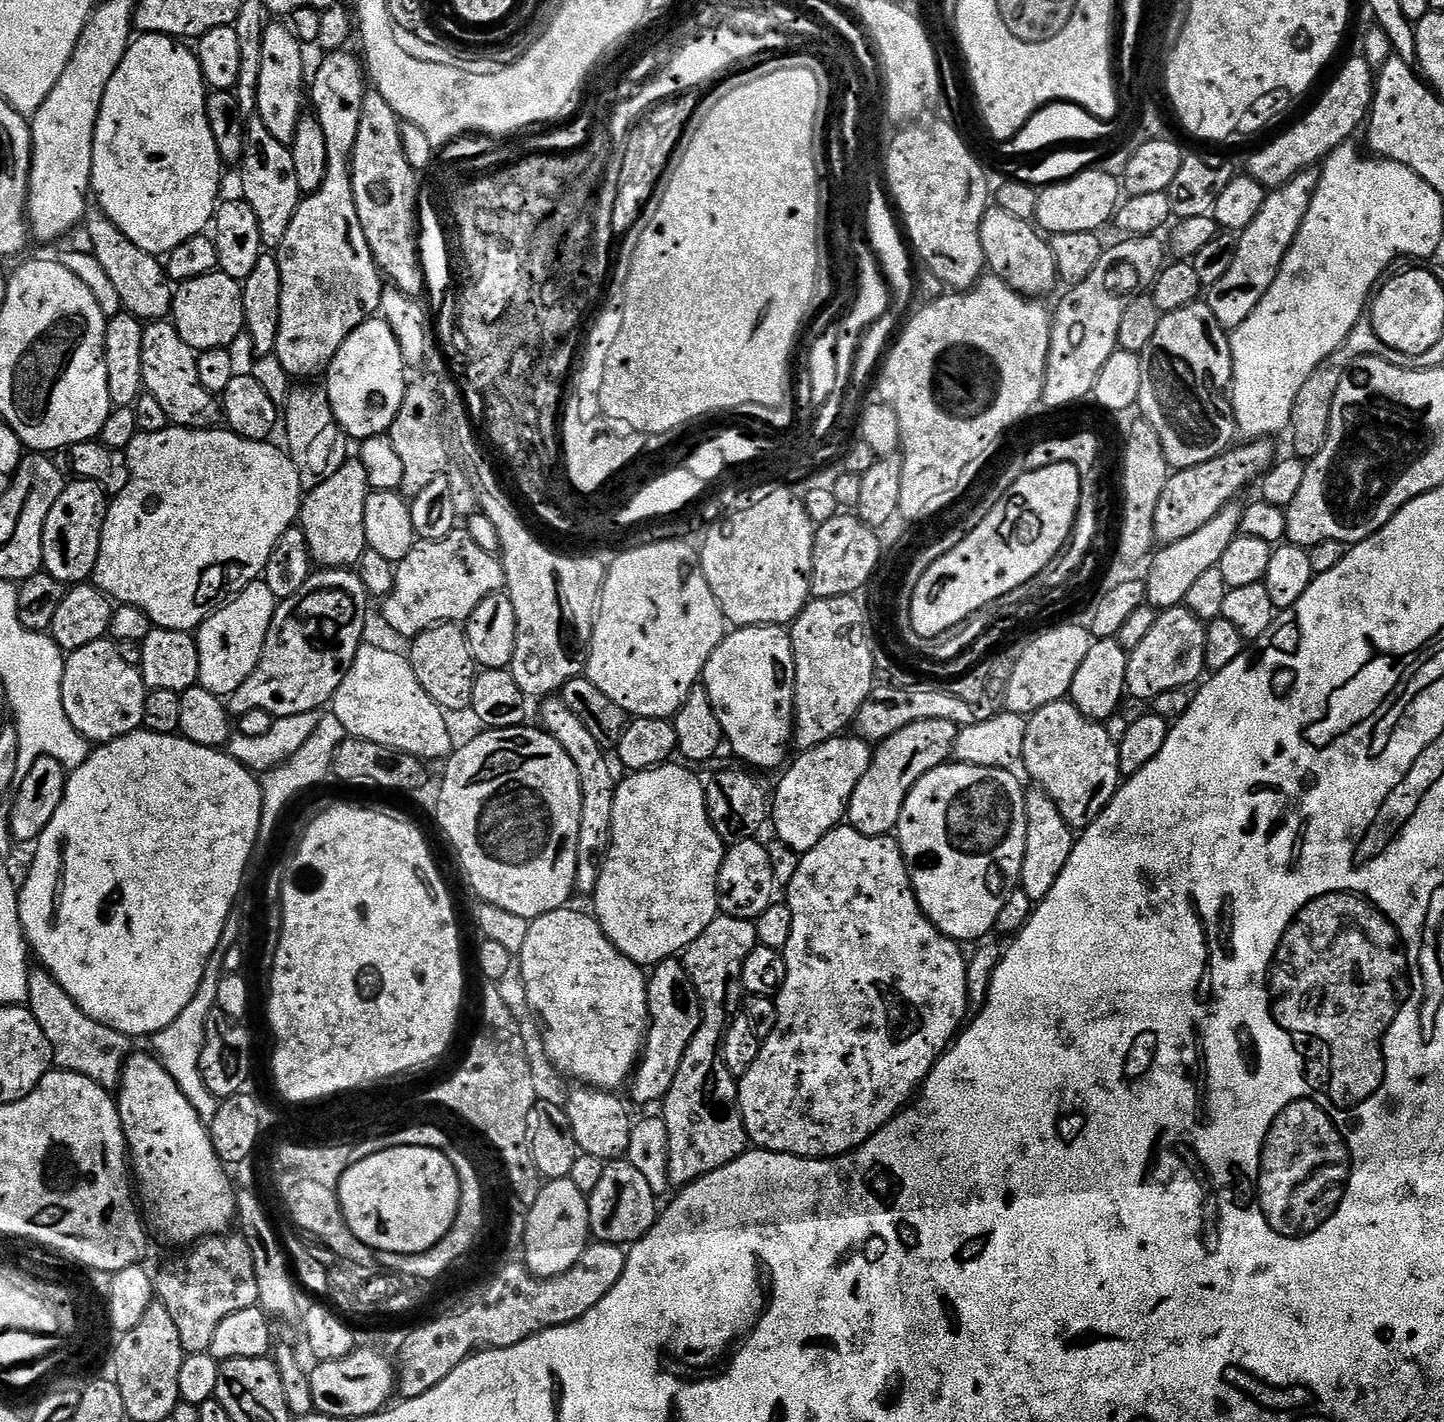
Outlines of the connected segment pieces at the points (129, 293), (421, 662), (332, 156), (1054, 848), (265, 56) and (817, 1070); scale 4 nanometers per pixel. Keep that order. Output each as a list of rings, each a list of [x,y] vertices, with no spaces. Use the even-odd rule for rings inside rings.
[[[103,214],[89,215],[86,220],[88,224],[88,240],[92,255],[102,262],[102,270],[114,282],[118,289],[123,311],[132,313],[141,322],[155,322],[163,320],[172,311],[172,298],[174,295],[173,285],[168,279],[165,265],[155,256],[151,256],[146,250],[134,246],[114,222],[110,222]]]
[[[459,623],[435,624],[411,641],[414,673],[426,693],[448,714],[467,713],[472,707],[478,665],[468,645],[468,633]]]
[[[345,50],[342,52],[330,52],[323,58],[324,61],[316,68],[316,77],[311,77],[310,80],[310,104],[313,104],[314,115],[316,121],[322,126],[322,134],[326,134],[326,178],[322,182],[322,186],[316,192],[307,193],[301,199],[300,204],[296,207],[296,213],[292,215],[292,220],[288,223],[288,228],[284,231],[284,235],[280,238],[278,245],[278,261],[280,266],[280,333],[277,336],[277,344],[274,355],[280,360],[280,364],[284,366],[287,374],[298,380],[308,380],[310,376],[318,374],[323,375],[329,365],[332,364],[335,354],[342,346],[342,342],[346,342],[346,338],[350,338],[350,334],[358,326],[362,326],[364,321],[375,317],[380,312],[380,303],[386,294],[386,284],[382,279],[382,273],[376,266],[376,259],[370,250],[370,246],[366,242],[366,234],[362,230],[362,222],[358,222],[358,210],[354,202],[354,190],[352,189],[352,151],[354,150],[354,142],[358,138],[358,122],[362,118],[362,102],[364,101],[364,94],[366,85],[364,85],[364,78],[366,82],[366,68],[358,59],[355,60],[350,54],[351,51]]]
[[[1043,790],[1029,791],[1024,797],[1026,810],[1026,854],[1020,871],[1019,887],[1034,902],[1042,901],[1062,874],[1072,853],[1074,830],[1062,818],[1058,806]]]
[[[284,22],[269,23],[262,38],[262,74],[258,78],[258,98],[256,99],[256,112],[258,113],[259,123],[274,134],[274,138],[285,142],[291,141],[296,123],[300,121],[302,109],[300,107],[306,104],[306,76],[304,80],[304,52],[305,49],[296,37],[291,27]]]
[[[837,826],[824,835],[818,846],[803,853],[799,860],[800,865],[788,884],[786,897],[788,909],[792,912],[790,942],[782,950],[788,967],[786,982],[780,995],[775,997],[776,1022],[772,1033],[763,1037],[760,1053],[753,1065],[746,1070],[744,1076],[739,1077],[738,1107],[748,1139],[757,1149],[800,1156],[804,1160],[831,1160],[857,1151],[878,1129],[885,1128],[896,1113],[909,1103],[908,1095],[912,1091],[913,1095],[923,1085],[936,1061],[955,1041],[965,1023],[964,1015],[970,1011],[968,960],[960,953],[961,945],[957,941],[945,936],[931,919],[924,917],[925,909],[922,904],[920,909],[920,904],[916,901],[918,892],[912,886],[912,877],[904,862],[904,855],[900,853],[900,845],[891,835],[867,836],[857,828]]]

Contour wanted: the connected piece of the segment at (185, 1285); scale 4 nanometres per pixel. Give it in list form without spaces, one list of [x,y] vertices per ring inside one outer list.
[[[221,1234],[206,1236],[203,1240],[191,1245],[185,1256],[164,1264],[154,1276],[156,1295],[159,1303],[164,1304],[178,1326],[179,1337],[185,1353],[207,1352],[218,1326],[230,1314],[238,1314],[238,1310],[246,1310],[259,1305],[258,1274],[254,1270],[254,1254],[250,1250],[248,1240],[242,1234]]]

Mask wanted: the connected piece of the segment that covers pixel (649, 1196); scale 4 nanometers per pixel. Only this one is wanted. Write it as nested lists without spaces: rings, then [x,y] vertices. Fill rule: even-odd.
[[[627,1158],[605,1163],[602,1179],[588,1196],[591,1235],[602,1244],[635,1244],[656,1224],[656,1196],[657,1189],[652,1188],[650,1182],[646,1182],[646,1177]]]

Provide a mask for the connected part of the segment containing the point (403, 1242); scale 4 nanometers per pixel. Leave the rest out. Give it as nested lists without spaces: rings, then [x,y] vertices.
[[[402,1145],[400,1148],[392,1148],[382,1151],[369,1151],[364,1154],[357,1164],[349,1163],[344,1169],[340,1179],[340,1209],[344,1212],[346,1222],[350,1230],[367,1248],[380,1252],[394,1252],[397,1257],[414,1255],[416,1252],[430,1250],[450,1230],[451,1224],[457,1219],[457,1212],[460,1211],[460,1182],[455,1172],[455,1167],[448,1160],[447,1151],[440,1151],[439,1148],[419,1148],[418,1146]]]

